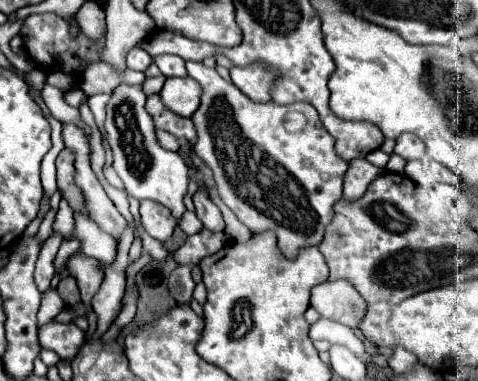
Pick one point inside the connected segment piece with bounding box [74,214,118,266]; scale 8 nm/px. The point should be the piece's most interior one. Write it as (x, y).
(96, 243)

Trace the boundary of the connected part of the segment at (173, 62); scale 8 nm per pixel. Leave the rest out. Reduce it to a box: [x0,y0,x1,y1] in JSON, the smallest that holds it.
[154,56,186,78]

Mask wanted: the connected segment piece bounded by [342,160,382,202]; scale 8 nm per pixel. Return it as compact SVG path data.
M352 160L344 178L344 194L342 194L344 200L350 202L356 198L362 198L368 184L380 174L382 174L382 168L368 164L368 160Z

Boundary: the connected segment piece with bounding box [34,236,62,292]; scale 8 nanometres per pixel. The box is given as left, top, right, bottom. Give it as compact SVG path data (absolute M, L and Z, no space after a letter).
M50 236L40 250L40 256L36 260L36 270L34 270L34 282L40 292L46 292L50 288L50 280L54 276L54 258L60 244L62 244L60 236Z

